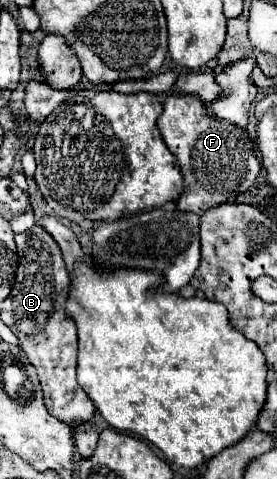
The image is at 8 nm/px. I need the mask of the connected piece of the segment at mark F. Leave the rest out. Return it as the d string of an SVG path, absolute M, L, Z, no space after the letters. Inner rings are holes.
M191 94L167 96L157 124L167 148L177 158L185 180L185 190L175 200L179 210L201 214L221 202L233 202L237 194L245 192L255 182L261 164L253 130L241 130L229 122L217 122L209 116L207 106Z

